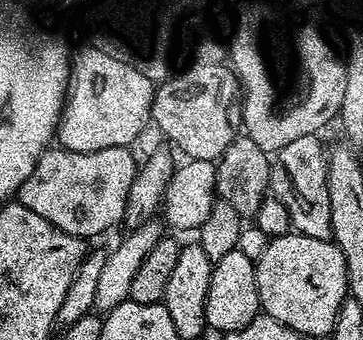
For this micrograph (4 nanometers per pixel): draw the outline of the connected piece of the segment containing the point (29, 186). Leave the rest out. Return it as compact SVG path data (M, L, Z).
M51 146L40 154L38 165L24 178L16 193L17 203L28 206L40 214L48 222L52 222L60 230L73 236L89 238L98 236L109 230L113 224L121 225L126 214L128 190L132 186L132 178L138 173L139 161L134 160L129 147L112 146L104 150L91 152L73 152L61 146Z

